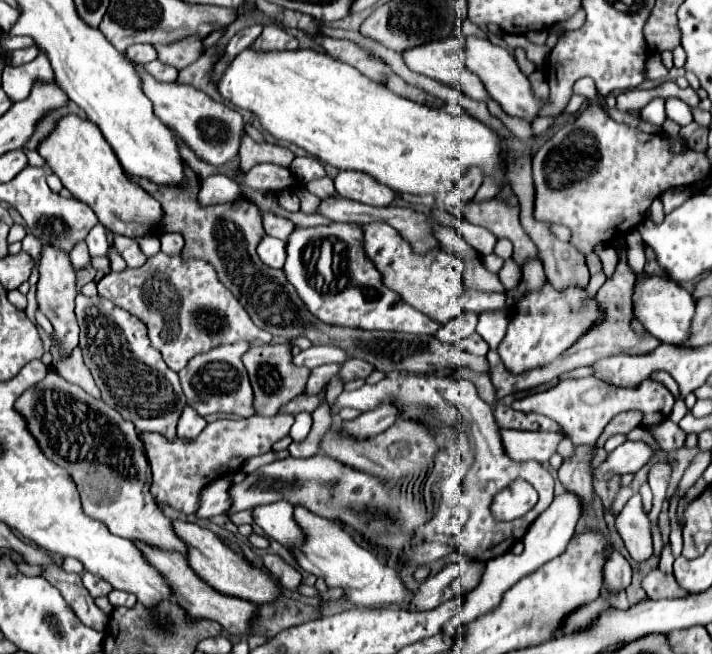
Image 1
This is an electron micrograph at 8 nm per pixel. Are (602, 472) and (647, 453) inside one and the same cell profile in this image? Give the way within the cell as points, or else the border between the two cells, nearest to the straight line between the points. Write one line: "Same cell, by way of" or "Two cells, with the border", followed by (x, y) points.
Same cell, by way of (624, 458)

